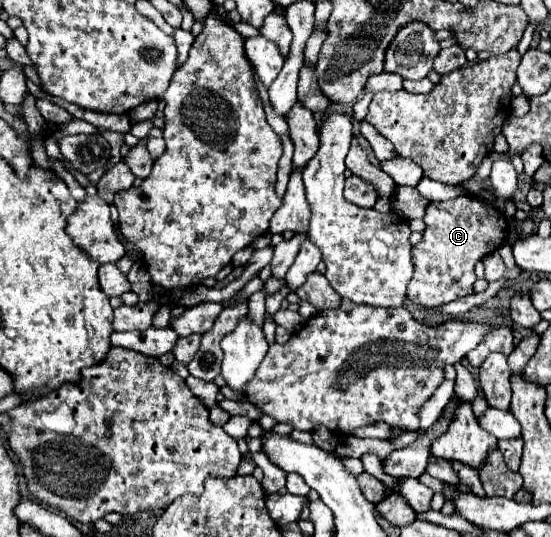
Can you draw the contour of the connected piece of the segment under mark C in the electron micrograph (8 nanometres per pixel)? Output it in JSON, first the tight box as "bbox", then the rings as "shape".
{"bbox":[406,196,508,308],"shape":[[[458,196],[446,202],[430,202],[426,208],[426,230],[422,240],[412,246],[414,274],[406,298],[414,304],[432,308],[474,292],[474,266],[490,252],[498,250],[508,236],[508,220],[492,202]]]}

